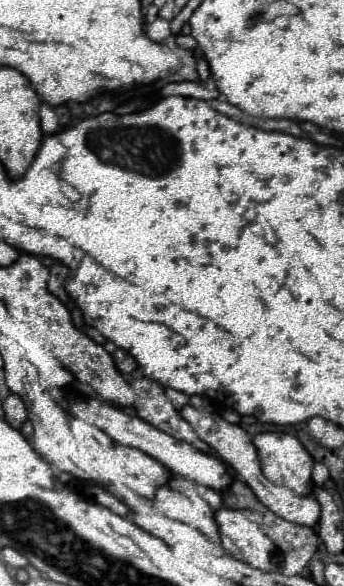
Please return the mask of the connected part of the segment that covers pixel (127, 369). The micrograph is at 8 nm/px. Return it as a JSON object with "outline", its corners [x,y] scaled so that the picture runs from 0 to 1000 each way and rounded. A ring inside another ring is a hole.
{"outline":[[[337,596],[331,599],[331,616],[337,616],[337,626],[355,637],[384,637],[395,630],[395,616],[360,596]]]}

